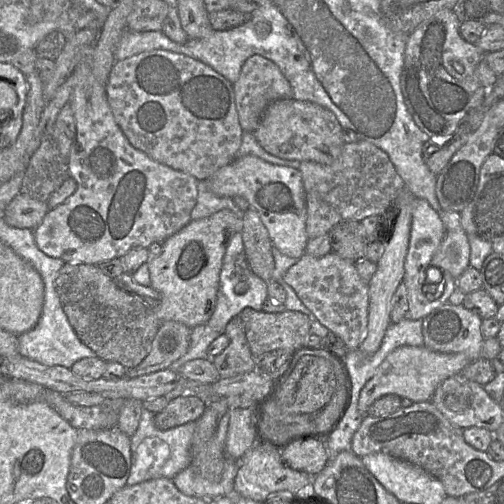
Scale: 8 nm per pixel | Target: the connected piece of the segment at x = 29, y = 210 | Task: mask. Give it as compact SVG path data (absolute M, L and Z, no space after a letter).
M19 193L7 205L2 216L12 227L34 230L41 224L49 210L47 202Z

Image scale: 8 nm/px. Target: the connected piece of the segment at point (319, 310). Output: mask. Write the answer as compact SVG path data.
M333 252L316 258L304 253L283 276L302 303L329 332L340 337L347 350L358 349L366 337L369 313L369 287L357 273L355 263Z

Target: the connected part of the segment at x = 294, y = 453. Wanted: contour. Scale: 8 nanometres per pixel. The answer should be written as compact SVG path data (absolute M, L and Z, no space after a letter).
M315 439L295 442L283 451L282 460L288 467L315 477L328 463L326 442Z

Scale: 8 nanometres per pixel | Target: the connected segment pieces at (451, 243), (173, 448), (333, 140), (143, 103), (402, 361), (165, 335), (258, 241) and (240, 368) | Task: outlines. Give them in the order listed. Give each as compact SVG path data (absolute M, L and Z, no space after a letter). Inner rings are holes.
M439 212L444 227L442 242L431 259L431 266L458 279L469 266L470 245L461 226L460 213Z
M214 398L207 403L206 410L196 421L168 430L160 430L154 422L156 413L143 409L138 428L131 436L131 468L126 486L157 478L173 479L191 464L197 448L202 447L214 436L220 417L227 411L227 398Z
M283 98L267 106L253 133L261 147L274 156L329 165L341 154L343 130L330 110L310 101Z
M158 49L116 61L106 84L106 93L115 121L130 144L156 162L203 181L237 158L243 129L236 109L233 84L197 59Z
M401 346L391 351L379 365L375 375L360 392L358 410L366 415L369 407L388 394L398 395L413 402L431 400L437 386L458 374L471 360L463 353L441 353L423 346Z
M169 320L159 324L146 357L134 368L127 369L124 377L134 378L168 369L183 356L190 344L191 328Z
M247 209L242 221L241 235L248 265L254 274L267 282L272 279L274 272L275 263L272 255L274 246L255 209Z
M233 317L225 327L224 333L229 338L227 347L212 360L220 378L234 377L256 368L257 359L252 355L242 320Z

